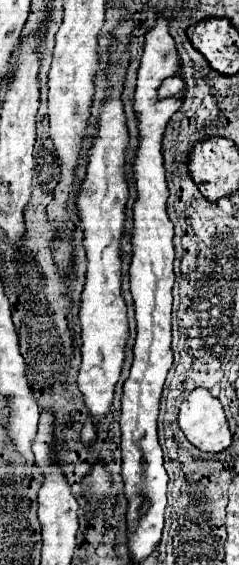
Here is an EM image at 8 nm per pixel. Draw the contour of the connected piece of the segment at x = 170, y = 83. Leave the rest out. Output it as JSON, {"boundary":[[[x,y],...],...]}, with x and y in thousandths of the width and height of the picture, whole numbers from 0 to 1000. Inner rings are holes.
{"boundary":[[[736,129],[736,133],[695,136],[678,143],[678,150],[661,154],[661,172],[669,175],[686,175],[686,172],[736,172],[736,168],[762,168],[770,172],[778,161],[787,161],[787,154],[778,154],[770,136],[753,129]]]}

